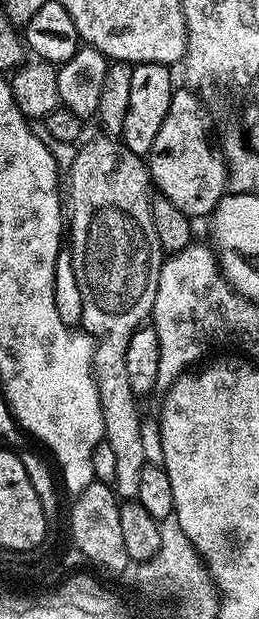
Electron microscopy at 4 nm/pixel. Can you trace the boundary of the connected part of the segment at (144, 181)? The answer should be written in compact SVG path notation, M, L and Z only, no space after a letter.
M102 135L95 137L75 158L71 161L71 178L65 181L65 197L71 200L71 209L69 205L69 241L71 237L71 246L69 252L71 262L73 263L73 275L77 279L77 287L81 291L81 307L83 308L83 320L81 322L82 332L86 333L92 341L95 342L93 351L93 371L95 372L95 382L97 383L97 395L101 399L101 415L103 416L103 435L113 447L115 456L115 466L117 475L113 482L113 488L120 498L137 498L137 487L141 483L141 471L144 465L148 464L147 445L143 442L143 421L139 418L139 405L133 387L129 387L129 371L125 371L125 351L129 351L129 339L139 328L150 318L153 311L153 303L157 299L157 283L161 275L161 267L165 260L165 254L161 243L157 239L157 227L153 227L153 211L151 210L151 198L153 196L153 186L151 183L151 174L147 172L146 160L140 154L129 151L129 147L124 145L122 140L116 139L111 135Z

